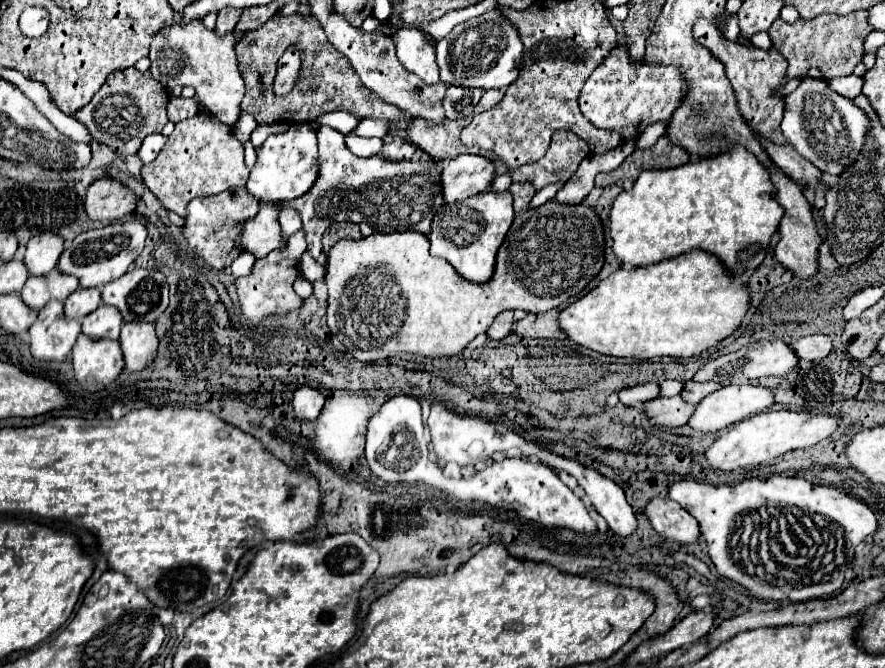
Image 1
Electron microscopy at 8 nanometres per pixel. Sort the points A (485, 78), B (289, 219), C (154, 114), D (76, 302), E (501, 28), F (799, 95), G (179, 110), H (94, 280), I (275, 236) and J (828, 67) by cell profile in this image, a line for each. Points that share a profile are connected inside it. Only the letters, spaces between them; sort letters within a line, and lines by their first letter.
A E
B
C
D
F
G
H
I
J

